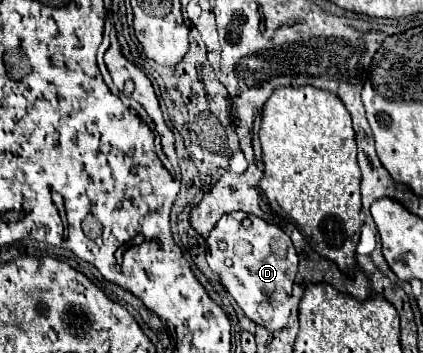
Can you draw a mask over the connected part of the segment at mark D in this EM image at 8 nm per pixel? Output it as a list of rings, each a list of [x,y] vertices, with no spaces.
[[[231,212],[215,224],[215,230],[207,238],[207,248],[209,266],[215,268],[221,284],[239,304],[245,316],[269,332],[285,328],[291,314],[291,288],[299,264],[291,238],[279,226],[253,214]]]

